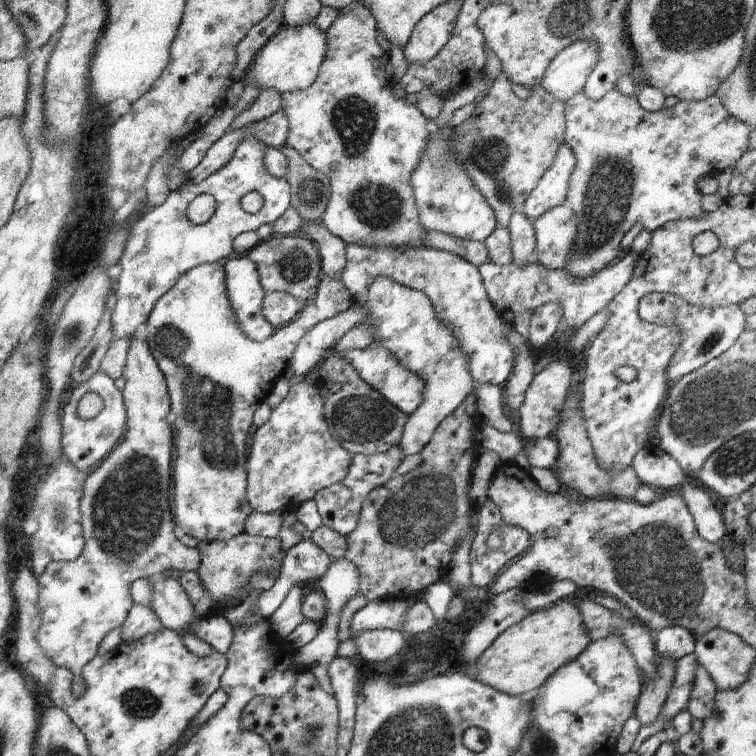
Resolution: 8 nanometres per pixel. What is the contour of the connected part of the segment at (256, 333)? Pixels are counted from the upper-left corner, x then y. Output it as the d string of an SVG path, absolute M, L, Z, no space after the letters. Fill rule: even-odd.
M233 255L223 263L224 276L226 276L226 292L228 292L228 300L232 306L234 319L244 336L247 336L252 341L262 342L268 340L276 330L263 314L263 298L268 293L267 290L260 284L258 270L256 265L245 256Z

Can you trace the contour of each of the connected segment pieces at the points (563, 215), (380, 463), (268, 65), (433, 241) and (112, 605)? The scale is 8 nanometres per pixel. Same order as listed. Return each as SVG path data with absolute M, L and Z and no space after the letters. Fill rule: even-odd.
M560 205L544 212L540 218L531 218L530 222L535 230L537 261L548 270L565 269L578 236L576 214Z
M394 446L386 454L353 455L350 466L348 467L348 474L345 475L344 480L318 490L316 496L313 498L316 506L318 506L318 512L320 512L322 525L347 537L358 524L361 504L367 500L368 494L374 488L384 486L388 480L392 480L396 476L396 468L400 466L402 459L402 449L399 446Z
M315 23L296 28L282 26L274 36L257 52L246 70L246 76L255 82L260 90L276 90L280 94L298 92L310 88L328 50L326 33Z
M426 230L424 244L439 251L455 254L477 267L489 261L486 245L480 241L462 240L444 232Z
M142 334L132 336L132 344L127 354L123 370L125 386L122 396L126 408L126 432L114 450L93 468L84 481L80 513L84 550L73 561L50 562L38 578L38 610L40 628L36 630L36 642L44 654L52 659L57 667L70 670L74 676L73 691L79 695L83 691L82 670L92 658L96 658L98 646L105 636L115 628L120 628L134 604L130 596L130 586L136 580L151 576L164 576L168 570L190 572L200 566L200 552L190 548L174 535L175 520L170 512L168 486L170 486L170 462L172 462L173 427L171 426L171 400L166 378L152 356Z

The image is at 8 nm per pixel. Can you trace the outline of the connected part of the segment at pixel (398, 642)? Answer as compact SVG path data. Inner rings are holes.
M374 629L351 637L358 649L358 654L368 664L380 664L394 654L398 654L404 645L409 644L404 640L402 631L390 629Z

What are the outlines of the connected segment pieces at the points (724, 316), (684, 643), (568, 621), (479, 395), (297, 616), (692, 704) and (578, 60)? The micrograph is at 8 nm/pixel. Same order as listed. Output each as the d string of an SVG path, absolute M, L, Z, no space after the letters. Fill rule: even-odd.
M650 293L639 302L638 314L650 324L676 325L680 332L681 342L678 350L672 355L672 360L666 370L666 380L669 384L678 382L682 376L694 372L710 360L718 358L726 350L734 346L740 334L746 329L746 315L739 305L716 307L713 309L692 309L680 296L670 293Z
M668 626L656 634L656 654L660 658L680 658L695 651L695 640L690 630L679 626Z
M560 599L503 630L476 660L476 680L508 696L530 697L556 669L576 660L590 643L581 611L572 602Z
M474 383L476 404L480 414L480 421L490 424L492 428L503 432L512 433L512 422L504 416L503 390L499 385Z
M292 586L284 602L281 602L281 605L269 616L271 630L277 637L284 640L306 620L301 611L303 600L302 586Z
M696 666L692 680L692 692L690 692L690 700L686 706L690 716L704 720L710 718L712 714L716 714L716 704L714 704L716 692L716 684L704 666Z
M578 40L568 45L552 59L538 86L565 103L586 87L587 78L600 58L598 49L592 40Z

